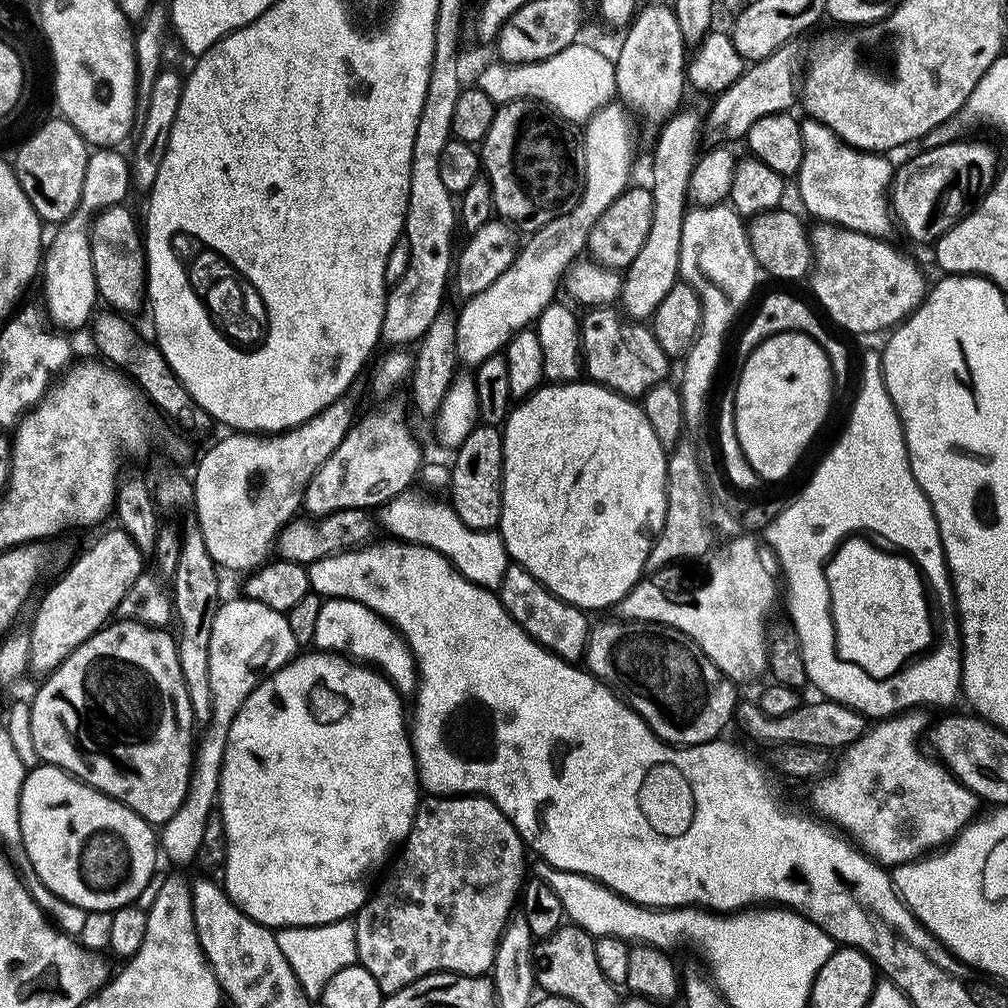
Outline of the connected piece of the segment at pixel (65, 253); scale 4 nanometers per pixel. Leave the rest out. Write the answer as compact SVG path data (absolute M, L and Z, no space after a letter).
M97 149L88 160L85 185L82 190L82 202L79 203L78 210L55 231L57 232L53 242L49 243L42 264L42 284L44 280L44 296L46 298L46 314L49 321L59 329L66 332L78 330L91 323L95 312L96 304L99 303L99 292L97 290L97 280L94 278L93 250L91 226L93 220L106 209L123 205L130 192L131 165L127 157L121 155L122 152L115 149Z

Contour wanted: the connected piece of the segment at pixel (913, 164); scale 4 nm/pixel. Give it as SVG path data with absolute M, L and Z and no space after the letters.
M953 142L943 144L937 148L921 151L921 156L913 158L909 164L900 164L896 178L892 181L890 199L895 219L908 231L912 240L920 244L935 245L941 236L946 235L956 224L959 224L965 216L968 216L973 208L992 191L996 177L1002 167L1000 156L988 144L960 144Z

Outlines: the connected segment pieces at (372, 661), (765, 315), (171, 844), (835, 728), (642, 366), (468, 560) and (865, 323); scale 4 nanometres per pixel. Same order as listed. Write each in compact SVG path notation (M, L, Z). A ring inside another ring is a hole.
M324 600L315 638L315 647L321 652L343 654L359 663L381 672L401 696L408 698L417 691L418 673L416 660L403 636L374 610L353 600Z
M772 292L760 304L760 309L752 316L752 321L744 328L744 333L740 336L740 341L736 344L737 361L743 362L752 357L762 345L770 338L781 336L787 332L797 332L803 336L810 337L828 355L828 361L832 363L832 379L837 389L844 388L848 384L848 379L852 376L852 356L848 353L848 348L836 336L831 336L824 329L822 321L816 317L817 309L807 304L804 300L799 300L796 296L791 296L788 292Z
M239 598L221 603L210 630L210 691L213 693L214 714L205 727L197 747L187 800L178 814L160 832L160 848L167 858L178 866L194 864L200 856L209 818L214 814L220 792L221 774L229 746L234 719L254 690L272 673L282 670L298 655L298 645L287 626L272 628L274 613L270 606Z
M824 698L821 704L812 704L809 708L796 708L785 716L771 716L763 712L756 704L741 703L736 710L735 723L752 740L761 740L764 744L780 744L787 746L797 744L798 746L814 746L824 748L833 754L846 750L851 744L863 740L870 731L870 721L858 710L847 708L841 704L835 704L833 700Z
M596 306L591 309L588 317L582 320L582 355L587 379L594 384L600 384L624 396L627 400L643 401L654 386L665 383L669 379L668 364L670 358L662 346L658 346L658 338L652 333L651 327L629 319L623 311L612 306Z
M409 490L379 513L378 520L389 532L389 537L405 544L416 544L420 548L433 548L442 554L471 584L489 590L499 589L506 578L510 557L499 531L475 532L467 528L458 518L451 503L431 500L417 490Z
M819 223L812 228L810 235L812 238L812 256L813 256L813 270L810 274L810 281L812 280L812 290L820 302L819 307L826 310L827 314L834 320L835 324L842 329L856 334L858 336L872 336L884 330L889 331L895 329L898 325L902 324L904 320L916 312L917 309L926 301L927 295L930 291L930 284L927 284L926 278L921 268L906 255L898 252L889 241L875 239L870 235L864 235L861 232L850 231L846 228L838 228L833 224Z

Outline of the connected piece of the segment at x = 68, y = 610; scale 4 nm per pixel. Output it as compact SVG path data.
M123 530L115 531L106 533L89 552L82 553L73 562L72 569L41 602L28 636L28 666L40 678L54 675L87 640L104 631L109 621L117 615L128 591L136 585L140 576L145 575L145 553Z

